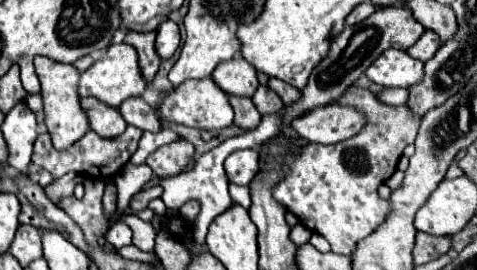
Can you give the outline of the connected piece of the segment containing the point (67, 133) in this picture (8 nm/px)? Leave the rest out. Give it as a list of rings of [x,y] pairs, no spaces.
[[[36,56],[34,66],[36,66],[36,74],[40,78],[40,84],[42,84],[40,96],[44,102],[46,132],[50,134],[54,148],[66,150],[74,142],[78,142],[78,138],[82,138],[88,132],[88,120],[80,108],[80,96],[76,92],[80,72],[72,64],[60,64],[60,62],[54,62],[54,60],[44,58],[44,56]]]

